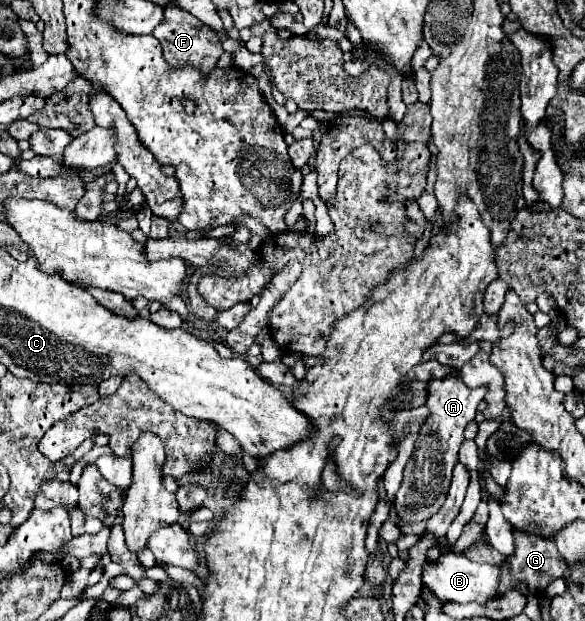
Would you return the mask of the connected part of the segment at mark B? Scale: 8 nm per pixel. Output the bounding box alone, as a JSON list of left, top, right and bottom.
[422,553,498,603]

